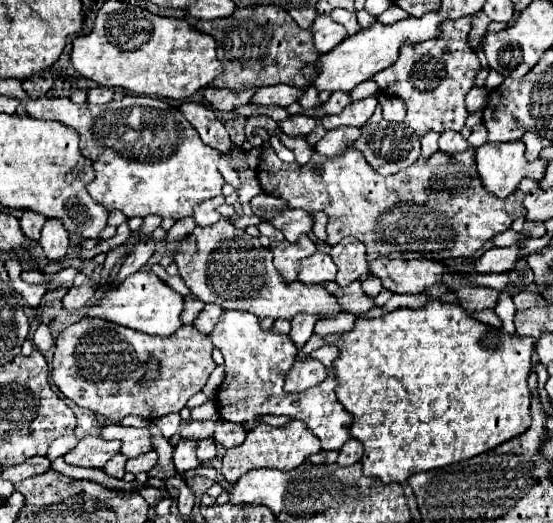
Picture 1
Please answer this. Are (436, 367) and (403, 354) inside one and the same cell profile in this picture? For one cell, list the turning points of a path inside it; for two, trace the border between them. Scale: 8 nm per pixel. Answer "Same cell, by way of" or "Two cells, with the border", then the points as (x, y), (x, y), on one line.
Same cell, by way of (421, 359)

